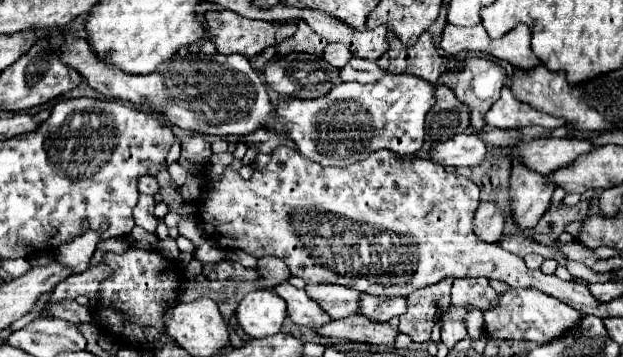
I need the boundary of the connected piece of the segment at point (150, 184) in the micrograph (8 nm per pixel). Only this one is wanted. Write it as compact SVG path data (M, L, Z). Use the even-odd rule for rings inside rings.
M141 177L139 179L139 191L141 193L149 193L149 195L155 195L159 191L159 183L155 177Z

